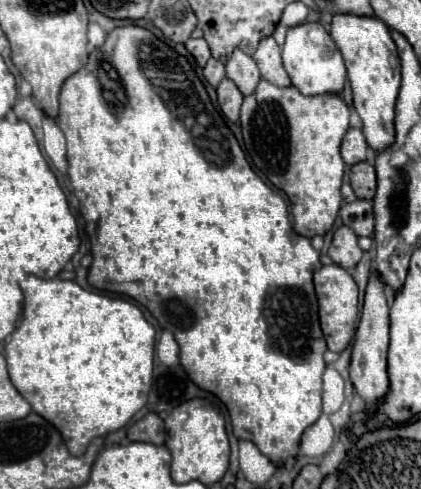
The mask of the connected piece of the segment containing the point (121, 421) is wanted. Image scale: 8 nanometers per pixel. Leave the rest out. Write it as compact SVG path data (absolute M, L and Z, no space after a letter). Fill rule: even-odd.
M27 276L19 286L25 296L25 308L19 328L5 346L9 378L31 404L33 412L49 420L61 432L69 452L73 456L83 456L93 438L123 428L133 414L147 404L153 376L155 330L135 304L87 292L71 280L41 280L37 276Z

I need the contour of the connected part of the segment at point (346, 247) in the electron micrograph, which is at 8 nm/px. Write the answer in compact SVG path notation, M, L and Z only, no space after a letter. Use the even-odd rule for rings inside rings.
M341 226L335 232L333 242L329 246L329 256L337 266L341 266L345 270L353 270L359 264L359 260L363 256L363 250L359 248L357 236L355 236L355 232L351 228Z

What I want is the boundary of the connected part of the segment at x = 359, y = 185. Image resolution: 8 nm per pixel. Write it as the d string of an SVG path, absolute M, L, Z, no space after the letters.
M369 162L351 166L351 186L357 198L371 200L375 196L375 168Z

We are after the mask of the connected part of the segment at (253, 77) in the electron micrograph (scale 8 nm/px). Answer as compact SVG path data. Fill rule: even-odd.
M241 50L233 52L231 60L225 64L225 72L227 72L227 78L231 78L235 86L241 90L243 96L251 96L261 80L255 60Z

